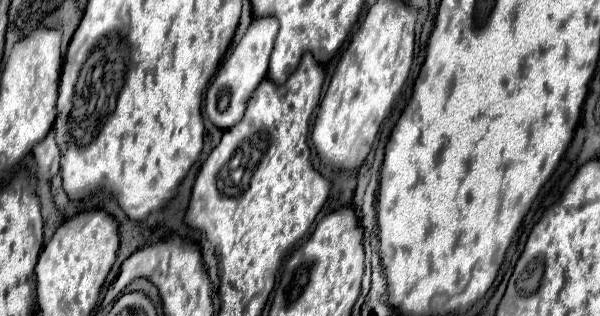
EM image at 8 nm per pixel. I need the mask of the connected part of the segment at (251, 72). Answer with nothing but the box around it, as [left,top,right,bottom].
[205,16,279,130]

